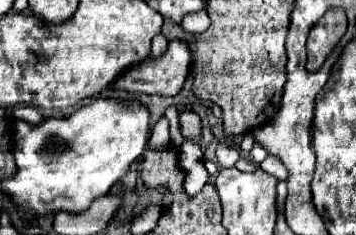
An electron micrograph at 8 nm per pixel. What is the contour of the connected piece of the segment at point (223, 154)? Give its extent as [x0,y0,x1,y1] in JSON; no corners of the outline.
[217,145,241,167]

